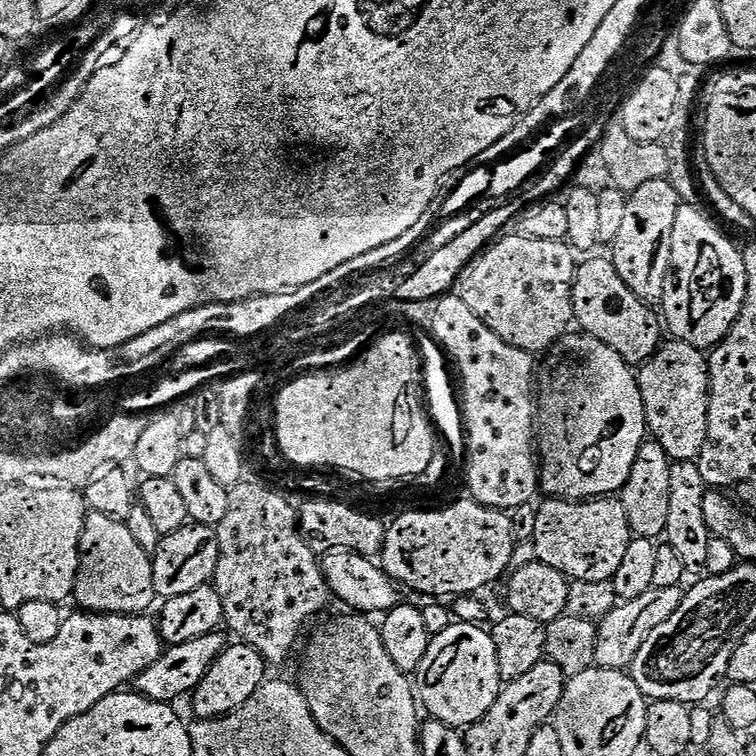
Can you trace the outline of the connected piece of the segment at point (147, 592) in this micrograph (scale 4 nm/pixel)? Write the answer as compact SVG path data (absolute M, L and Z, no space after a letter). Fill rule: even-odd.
M92 512L84 521L84 537L80 543L82 567L76 581L75 599L80 599L90 612L122 612L144 614L157 599L152 573L152 556L144 552L122 520L113 520L101 512Z

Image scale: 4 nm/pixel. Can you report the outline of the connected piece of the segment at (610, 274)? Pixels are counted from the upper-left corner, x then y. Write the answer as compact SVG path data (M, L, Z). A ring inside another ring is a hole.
M588 258L588 260L579 265L576 269L576 281L572 287L572 311L578 324L581 324L586 331L592 335L593 341L605 344L614 349L622 359L630 366L643 366L656 355L661 347L660 328L662 332L662 320L659 315L652 313L653 309L645 304L643 300L637 298L632 293L630 286L626 286L626 282L622 282L622 278L618 274L618 270L612 265L611 259L592 260L596 258Z

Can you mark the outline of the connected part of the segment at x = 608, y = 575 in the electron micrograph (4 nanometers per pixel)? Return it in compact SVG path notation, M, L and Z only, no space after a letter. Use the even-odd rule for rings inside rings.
M548 498L545 501L545 504L536 512L536 521L532 524L532 534L530 534L530 541L536 547L537 561L558 570L572 582L581 580L591 584L602 584L611 581L616 571L622 566L627 548L634 539L624 503L618 498L597 498L595 500Z

